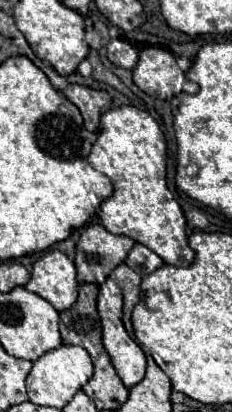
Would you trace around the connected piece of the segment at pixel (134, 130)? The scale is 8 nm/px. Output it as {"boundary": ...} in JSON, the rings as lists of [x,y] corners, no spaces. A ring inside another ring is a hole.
{"boundary":[[[131,105],[105,111],[87,161],[113,183],[113,195],[99,207],[99,219],[107,231],[143,243],[169,265],[193,263],[195,253],[189,247],[184,212],[165,181],[165,137],[147,111]]]}

